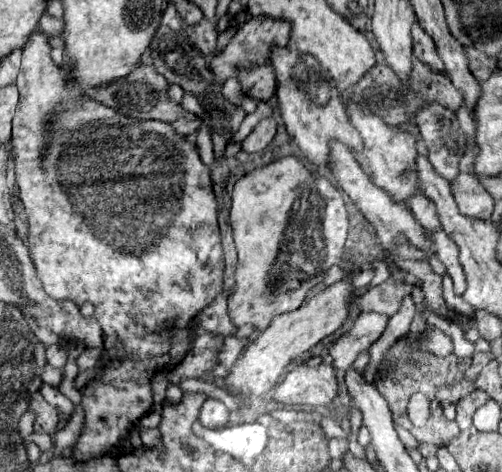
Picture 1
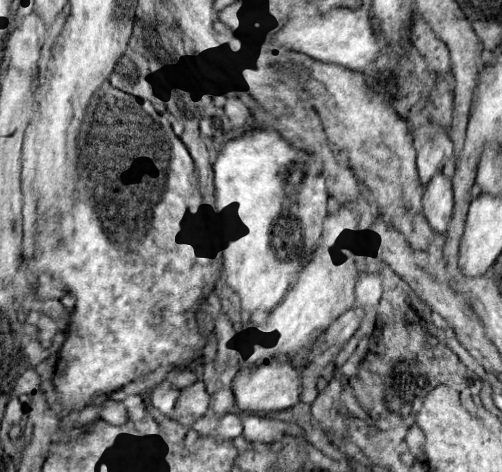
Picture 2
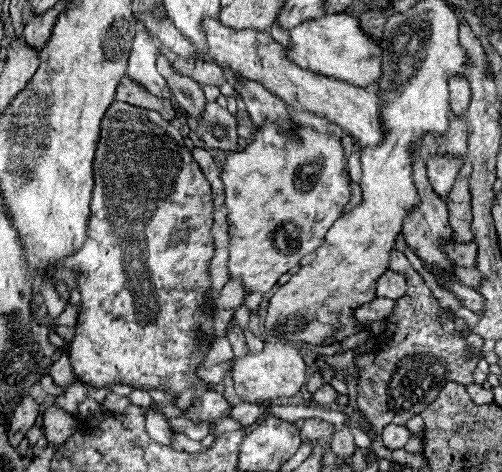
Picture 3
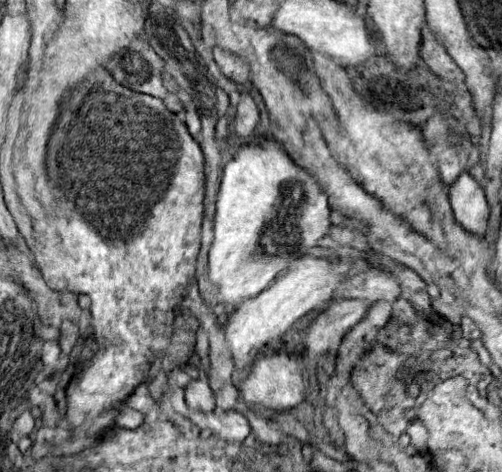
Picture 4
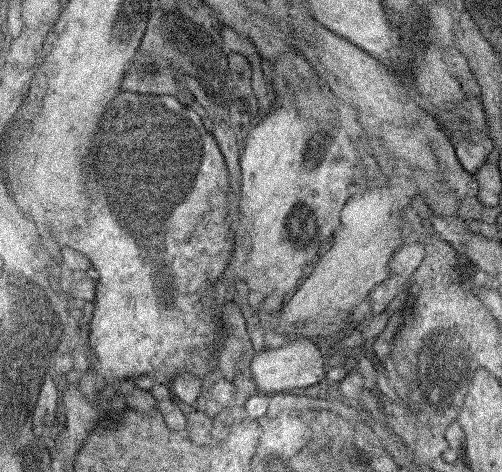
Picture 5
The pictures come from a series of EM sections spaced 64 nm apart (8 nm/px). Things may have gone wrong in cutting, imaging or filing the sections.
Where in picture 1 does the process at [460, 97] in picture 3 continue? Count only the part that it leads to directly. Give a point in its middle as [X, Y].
[425, 48]

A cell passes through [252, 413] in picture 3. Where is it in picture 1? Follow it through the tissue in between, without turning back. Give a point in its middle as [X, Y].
[249, 441]

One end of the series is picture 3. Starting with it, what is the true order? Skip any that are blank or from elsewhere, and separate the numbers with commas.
3, 5, 2, 4, 1

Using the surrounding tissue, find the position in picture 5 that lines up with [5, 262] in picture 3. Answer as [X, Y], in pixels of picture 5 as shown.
[11, 245]

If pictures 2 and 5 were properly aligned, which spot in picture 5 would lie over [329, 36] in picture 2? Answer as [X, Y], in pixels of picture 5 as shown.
[341, 9]

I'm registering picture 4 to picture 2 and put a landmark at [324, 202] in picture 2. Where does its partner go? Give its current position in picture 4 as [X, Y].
[325, 214]

